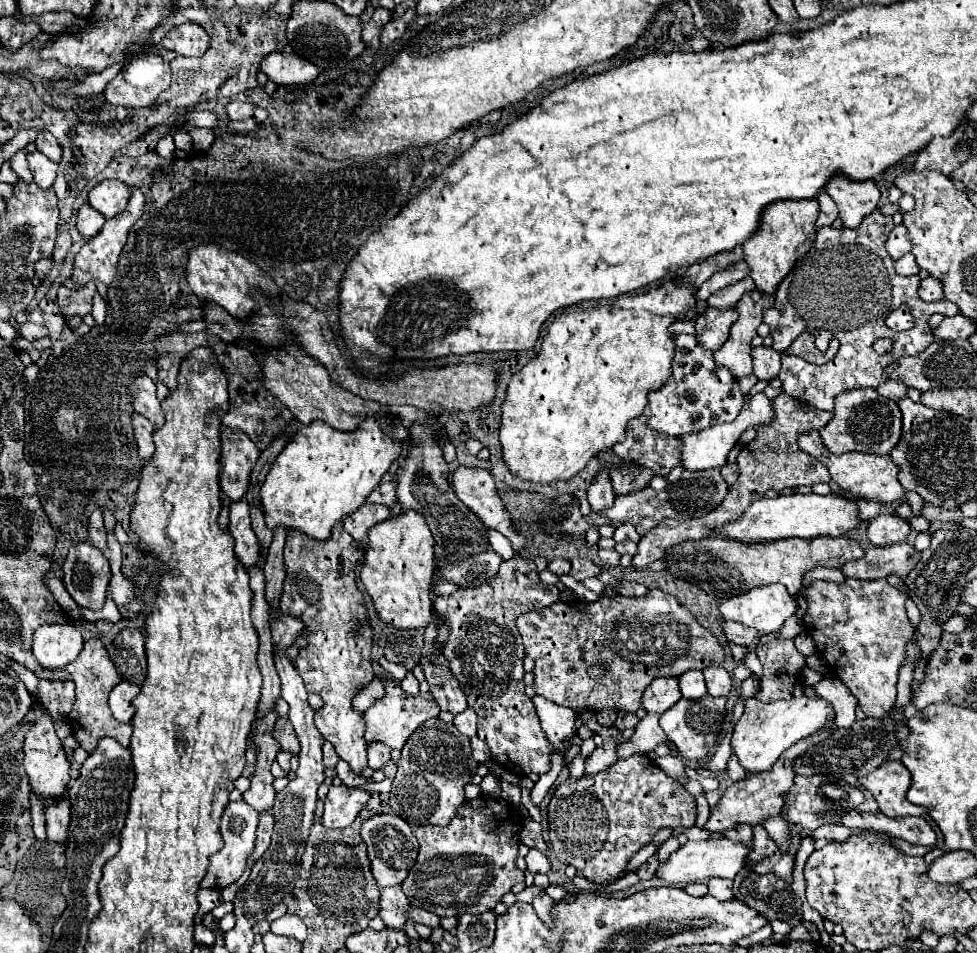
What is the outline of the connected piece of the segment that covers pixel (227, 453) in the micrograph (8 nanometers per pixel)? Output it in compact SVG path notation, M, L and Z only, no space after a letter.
M239 429L221 431L221 489L231 501L243 499L249 487L249 473L257 463L259 447Z

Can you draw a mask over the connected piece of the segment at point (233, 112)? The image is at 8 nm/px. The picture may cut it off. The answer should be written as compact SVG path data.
M233 101L233 103L229 103L227 107L225 107L225 111L227 111L227 115L229 115L229 119L249 119L249 117L253 117L253 111L255 111L255 105L251 105L251 103L241 103L241 101Z

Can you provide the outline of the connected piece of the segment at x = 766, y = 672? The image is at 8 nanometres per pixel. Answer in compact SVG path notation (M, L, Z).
M791 639L759 643L759 661L763 665L763 675L759 677L761 689L755 699L771 703L777 699L791 699L793 687L801 683L801 673L807 667L805 657L797 651Z

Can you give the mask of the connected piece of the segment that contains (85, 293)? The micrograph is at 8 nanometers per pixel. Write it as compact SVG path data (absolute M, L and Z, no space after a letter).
M89 281L83 289L79 291L71 291L69 287L61 285L59 291L57 291L57 297L59 297L59 309L63 315L91 315L91 309L93 309L93 295L95 295L95 283Z

